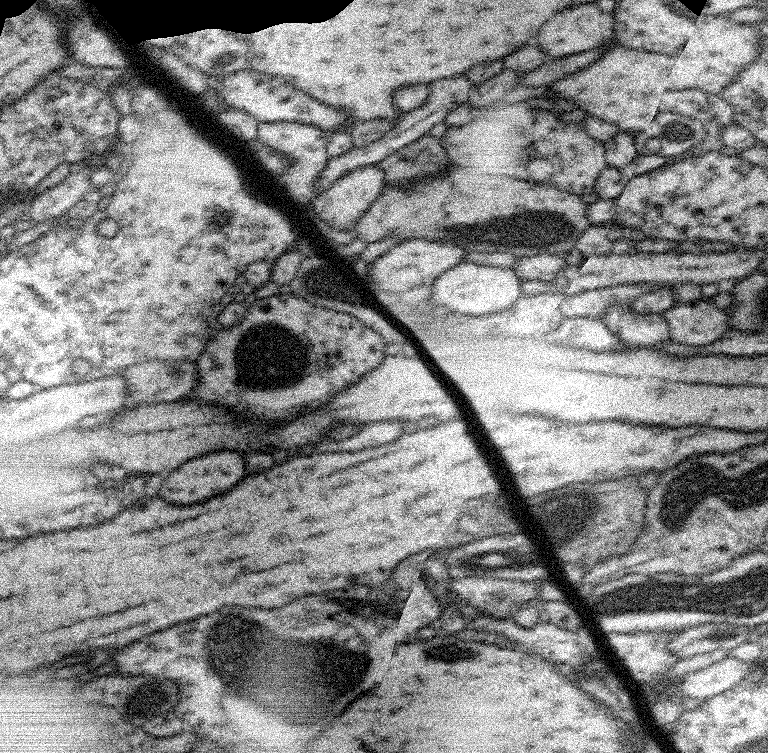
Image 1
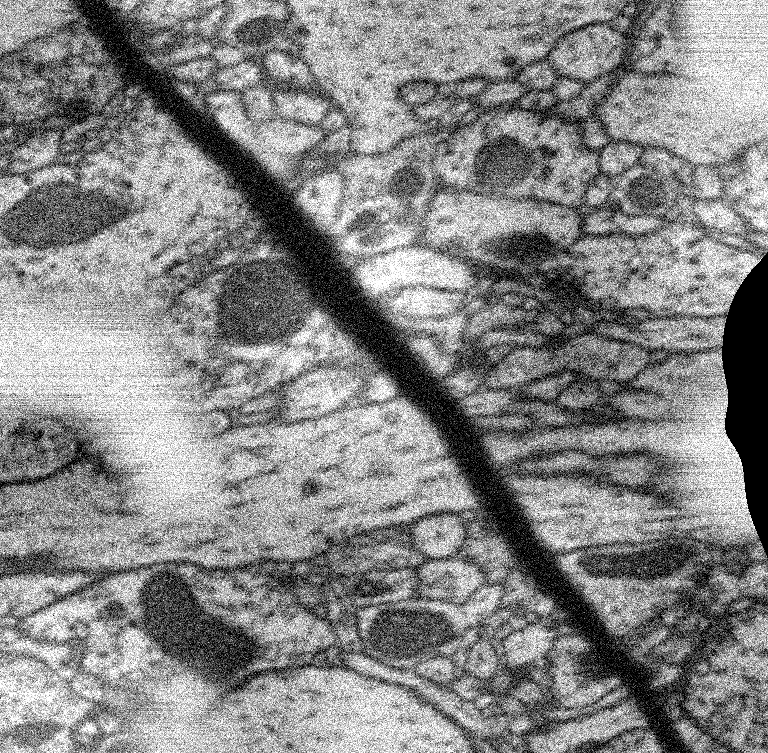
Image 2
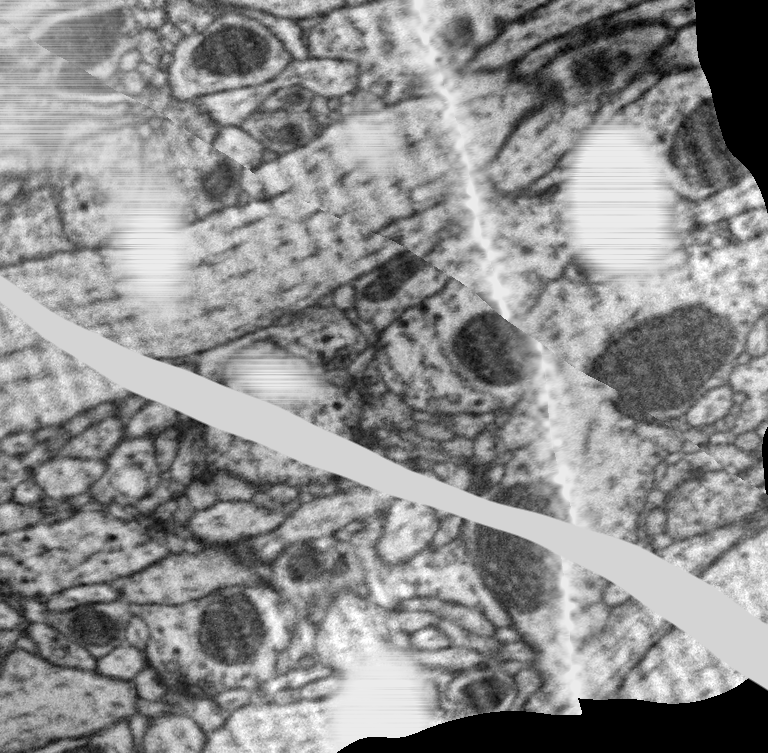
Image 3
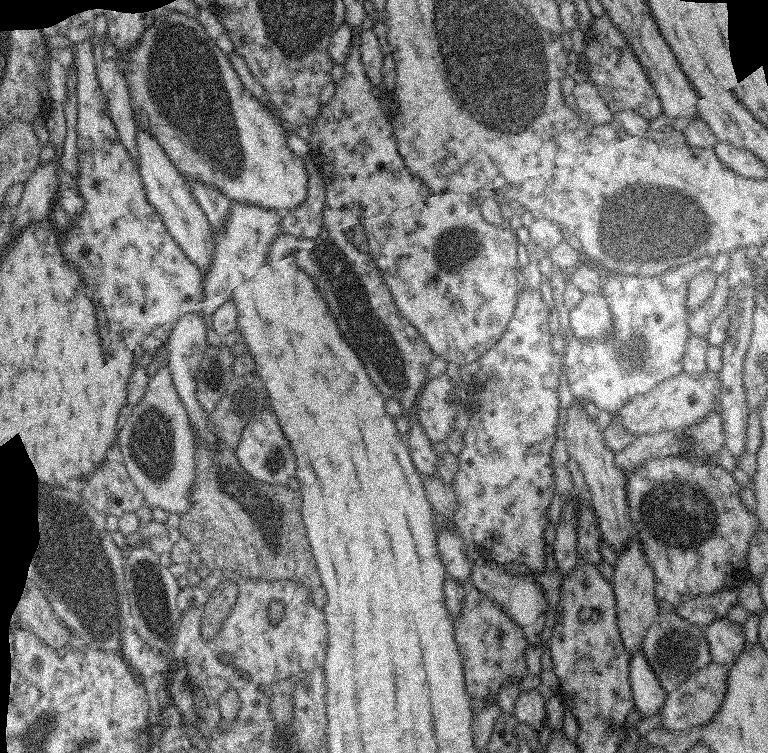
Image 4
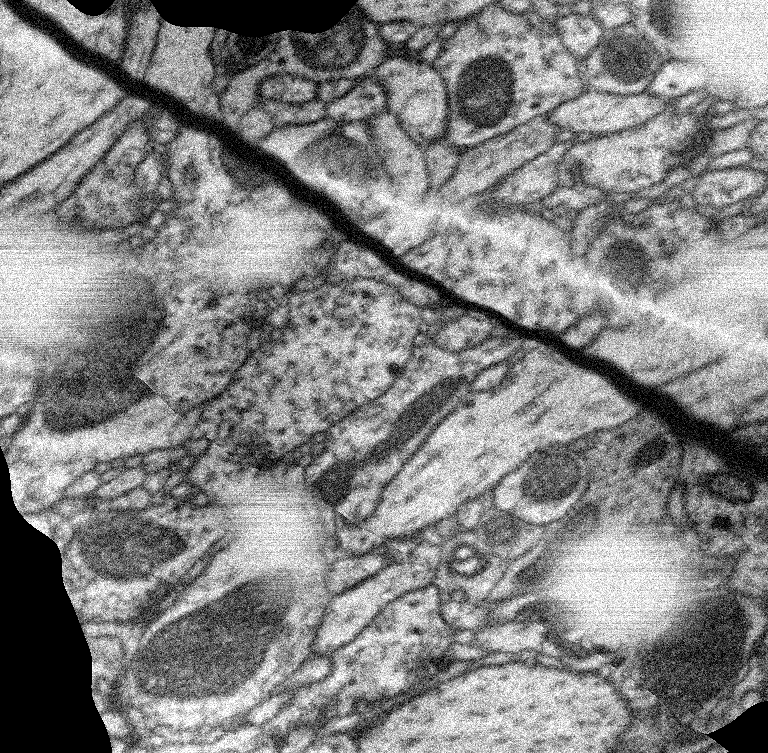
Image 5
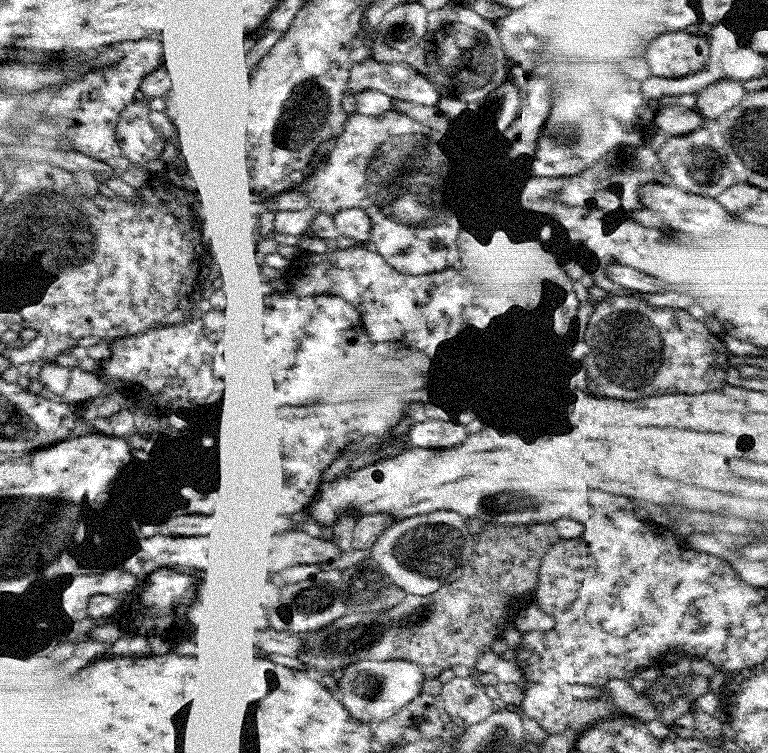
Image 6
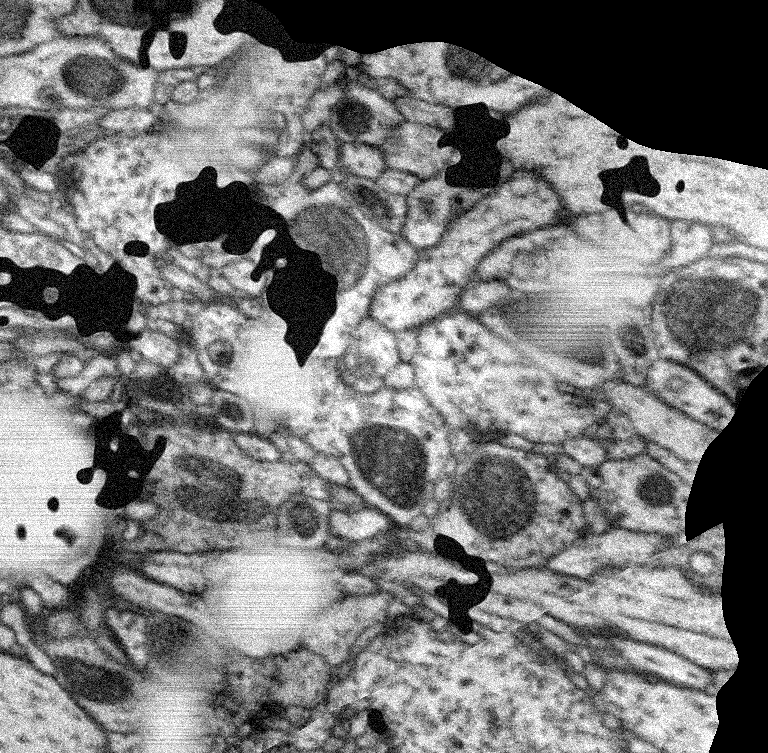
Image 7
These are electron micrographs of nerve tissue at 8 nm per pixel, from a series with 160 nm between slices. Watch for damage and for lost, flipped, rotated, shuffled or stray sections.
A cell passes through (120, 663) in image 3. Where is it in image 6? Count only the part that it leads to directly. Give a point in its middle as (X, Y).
(719, 98)

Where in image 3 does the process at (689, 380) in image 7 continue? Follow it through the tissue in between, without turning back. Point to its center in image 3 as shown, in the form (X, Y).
(60, 601)

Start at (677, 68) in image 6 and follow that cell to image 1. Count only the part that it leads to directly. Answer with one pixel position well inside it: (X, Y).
(583, 28)

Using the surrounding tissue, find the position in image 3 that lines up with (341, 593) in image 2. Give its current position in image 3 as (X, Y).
(300, 91)

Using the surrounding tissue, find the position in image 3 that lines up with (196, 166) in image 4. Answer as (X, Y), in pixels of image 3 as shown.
(533, 66)

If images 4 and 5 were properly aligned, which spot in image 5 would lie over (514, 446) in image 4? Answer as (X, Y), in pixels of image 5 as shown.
(478, 273)

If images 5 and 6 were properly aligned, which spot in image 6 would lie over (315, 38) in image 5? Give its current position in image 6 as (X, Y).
(444, 50)

